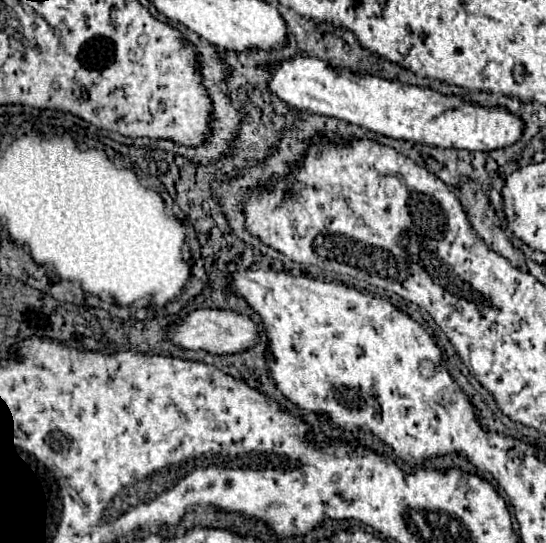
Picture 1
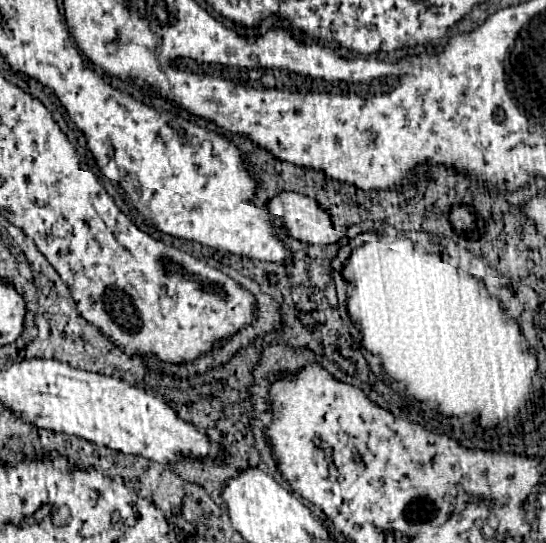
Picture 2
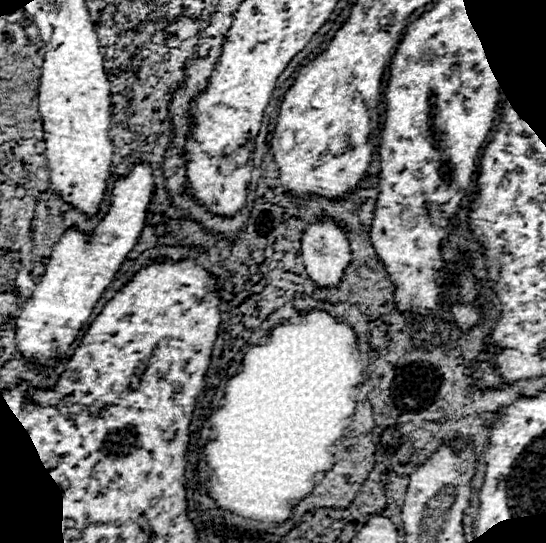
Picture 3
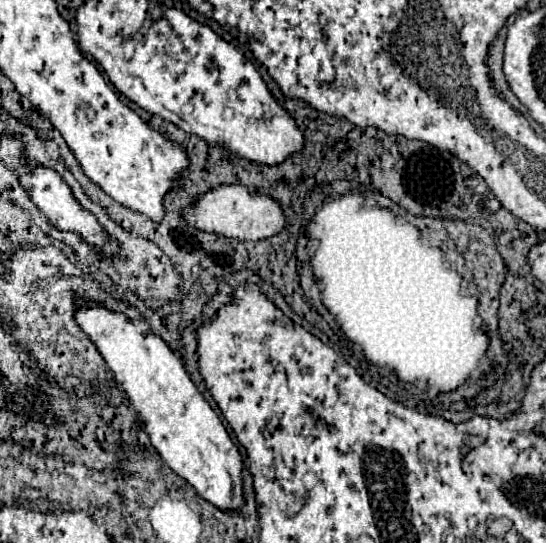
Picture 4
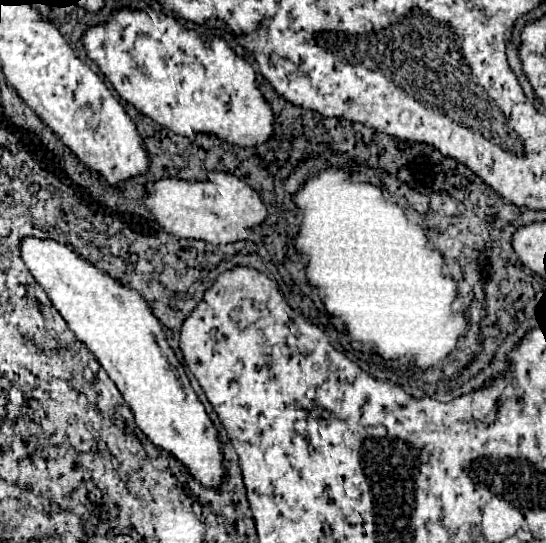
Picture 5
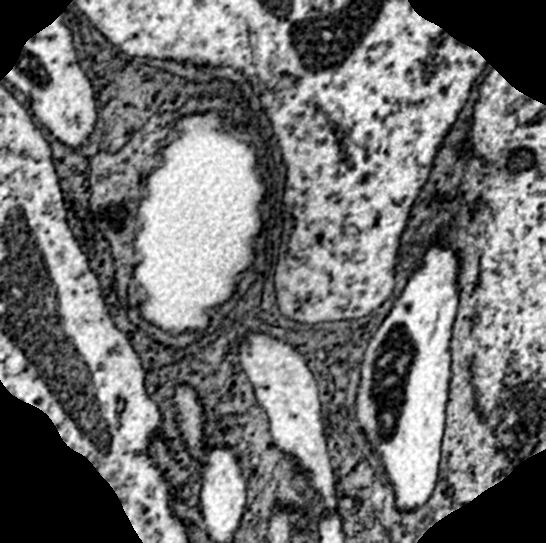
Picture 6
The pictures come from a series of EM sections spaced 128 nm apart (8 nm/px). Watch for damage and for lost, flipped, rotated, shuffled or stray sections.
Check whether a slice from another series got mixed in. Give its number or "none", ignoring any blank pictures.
none

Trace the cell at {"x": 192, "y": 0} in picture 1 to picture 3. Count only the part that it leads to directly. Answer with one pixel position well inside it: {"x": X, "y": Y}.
{"x": 81, "y": 267}

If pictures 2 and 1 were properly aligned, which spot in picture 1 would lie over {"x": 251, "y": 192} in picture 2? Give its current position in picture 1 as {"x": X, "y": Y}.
{"x": 297, "y": 347}

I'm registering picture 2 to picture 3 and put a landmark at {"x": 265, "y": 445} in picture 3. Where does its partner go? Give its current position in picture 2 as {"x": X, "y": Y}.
{"x": 440, "y": 341}

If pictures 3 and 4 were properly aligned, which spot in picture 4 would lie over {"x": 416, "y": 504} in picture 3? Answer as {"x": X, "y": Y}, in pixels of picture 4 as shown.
{"x": 541, "y": 219}

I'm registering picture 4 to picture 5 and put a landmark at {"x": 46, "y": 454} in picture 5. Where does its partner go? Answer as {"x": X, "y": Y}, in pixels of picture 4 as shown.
{"x": 44, "y": 449}

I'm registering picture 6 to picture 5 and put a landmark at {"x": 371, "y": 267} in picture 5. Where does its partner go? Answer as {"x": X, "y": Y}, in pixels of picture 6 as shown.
{"x": 204, "y": 199}

